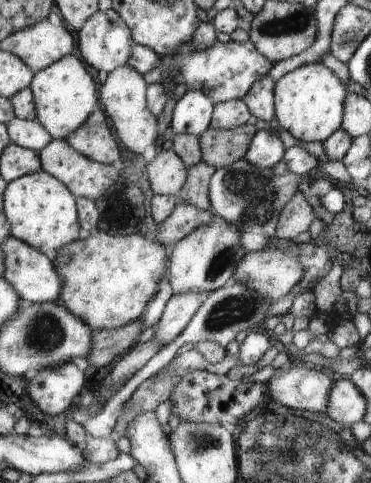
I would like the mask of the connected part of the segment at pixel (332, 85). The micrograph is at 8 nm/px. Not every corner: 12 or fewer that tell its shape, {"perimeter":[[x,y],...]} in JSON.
{"perimeter":[[323,63],[275,83],[280,128],[322,142],[340,129],[346,90]]}

